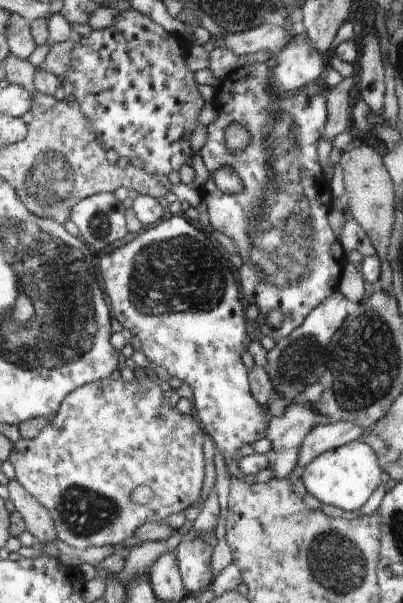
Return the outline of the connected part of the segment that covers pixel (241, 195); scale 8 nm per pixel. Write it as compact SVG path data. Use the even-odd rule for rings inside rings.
M263 62L240 66L230 76L219 79L217 86L209 93L217 117L205 126L207 141L198 154L203 158L203 164L211 175L225 166L235 170L241 178L243 190L237 194L223 194L211 176L200 187L199 196L207 204L213 230L223 232L237 247L237 254L242 260L242 266L238 269L241 294L245 294L247 304L258 308L260 316L256 325L265 336L278 341L295 332L316 306L323 304L338 290L339 279L345 266L345 263L341 262L343 248L331 226L327 226L327 214L332 210L331 206L327 208L327 202L331 202L331 192L317 155L317 142L328 124L327 97L321 94L321 91L312 97L309 97L305 90L279 93L273 87L269 69ZM231 124L241 124L251 134L251 142L241 152L233 150L233 154L227 150L225 144L225 130ZM275 310L285 315L283 325L278 330L272 330L264 323L264 317Z

